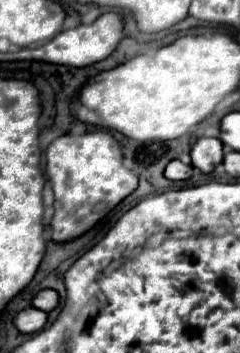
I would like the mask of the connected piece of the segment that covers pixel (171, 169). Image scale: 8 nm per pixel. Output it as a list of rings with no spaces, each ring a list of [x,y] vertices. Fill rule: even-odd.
[[[173,160],[173,162],[169,162],[167,164],[167,168],[165,168],[165,176],[169,178],[169,180],[187,180],[187,178],[191,178],[191,166],[185,166],[183,162],[179,162],[179,160]]]

